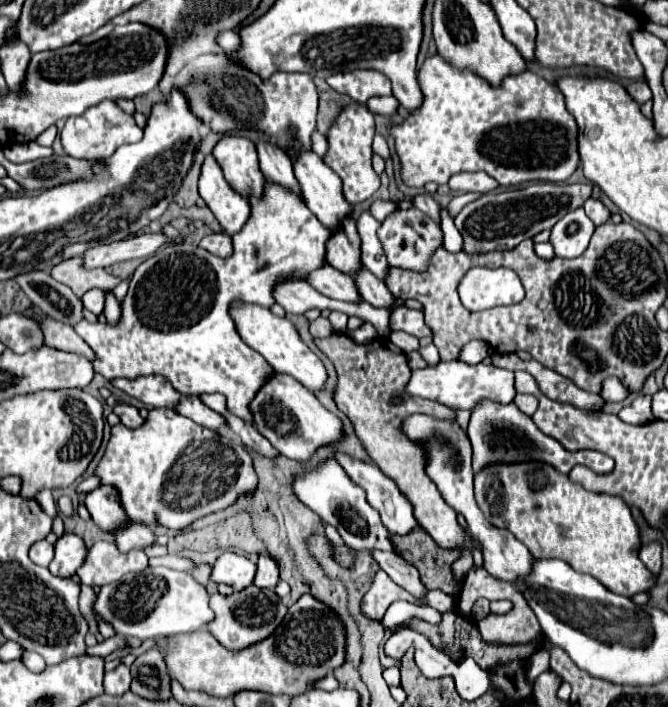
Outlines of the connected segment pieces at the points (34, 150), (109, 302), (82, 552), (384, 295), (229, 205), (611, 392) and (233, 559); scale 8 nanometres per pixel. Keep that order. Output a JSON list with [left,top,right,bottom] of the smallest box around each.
[[11,142,53,162],[105,292,121,324],[49,534,87,578],[355,268,395,310],[199,156,251,236],[601,378,627,402],[211,552,257,590]]

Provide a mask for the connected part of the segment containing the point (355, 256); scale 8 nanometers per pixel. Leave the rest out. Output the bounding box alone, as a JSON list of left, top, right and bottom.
[327,220,363,276]

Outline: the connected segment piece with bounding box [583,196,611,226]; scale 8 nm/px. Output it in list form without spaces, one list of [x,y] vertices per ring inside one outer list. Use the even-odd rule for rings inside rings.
[[[589,198],[585,204],[583,204],[583,208],[585,210],[585,213],[591,220],[593,220],[593,224],[595,226],[599,226],[599,224],[603,224],[603,222],[607,222],[609,220],[609,210],[603,206],[603,202],[599,202],[597,198]]]

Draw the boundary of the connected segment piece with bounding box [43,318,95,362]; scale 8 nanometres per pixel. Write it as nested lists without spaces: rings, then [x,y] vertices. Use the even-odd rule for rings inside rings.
[[[47,318],[43,322],[43,334],[45,334],[47,346],[63,352],[83,354],[89,362],[95,362],[95,352],[87,346],[87,342],[83,342],[83,338],[71,326],[63,326],[63,322]]]

